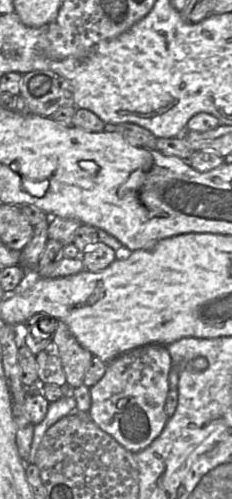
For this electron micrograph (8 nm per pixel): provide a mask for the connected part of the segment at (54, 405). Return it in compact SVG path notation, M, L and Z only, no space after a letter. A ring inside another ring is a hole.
M67 389L67 393L57 401L50 402L44 419L34 427L34 435L31 443L28 463L35 463L35 458L39 449L42 438L53 424L61 418L76 411L76 400Z

